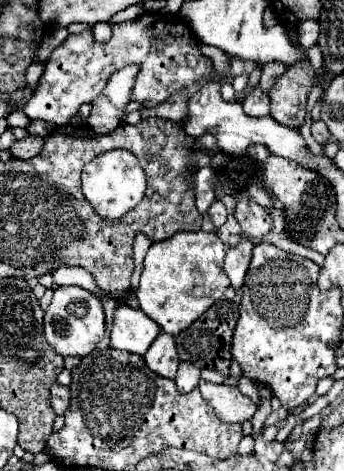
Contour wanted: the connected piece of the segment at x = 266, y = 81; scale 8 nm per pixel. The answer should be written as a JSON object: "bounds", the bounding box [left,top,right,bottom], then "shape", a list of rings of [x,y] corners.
{"bounds":[259,63,287,93],"shape":[[[277,63],[265,65],[263,67],[263,73],[261,73],[261,83],[259,83],[261,89],[267,93],[271,89],[271,85],[277,81],[277,77],[281,77],[285,71],[287,71],[285,65],[277,65]]]}

